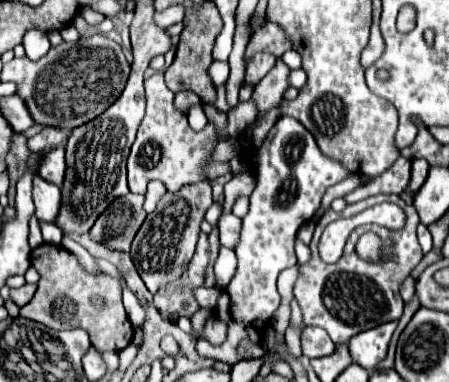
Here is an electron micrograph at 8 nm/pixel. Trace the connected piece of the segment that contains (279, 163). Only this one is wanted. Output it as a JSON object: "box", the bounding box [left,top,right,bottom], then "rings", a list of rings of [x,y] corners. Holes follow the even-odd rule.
{"box":[196,116,348,366],"rings":[[[290,116],[278,118],[268,136],[262,140],[260,148],[254,150],[252,164],[256,186],[250,194],[250,210],[242,218],[240,242],[234,248],[238,268],[230,284],[218,296],[214,308],[216,318],[228,324],[228,336],[220,346],[214,346],[206,338],[198,338],[196,344],[196,352],[202,358],[220,360],[230,366],[244,360],[238,352],[238,344],[242,340],[262,344],[262,334],[280,306],[276,278],[284,268],[296,264],[294,240],[298,228],[316,214],[324,192],[348,176],[348,170],[342,168],[338,162],[326,158],[316,146],[314,136],[298,120]],[[224,300],[228,300],[230,320],[224,320]]]}

